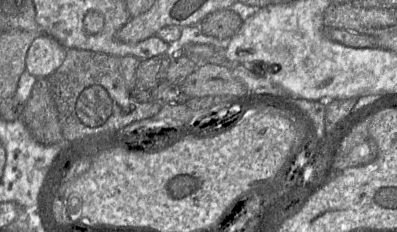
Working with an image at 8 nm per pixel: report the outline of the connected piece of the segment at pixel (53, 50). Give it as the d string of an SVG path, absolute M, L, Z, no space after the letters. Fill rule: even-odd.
M38 34L26 56L26 71L35 78L48 78L63 63L66 49L54 38Z

